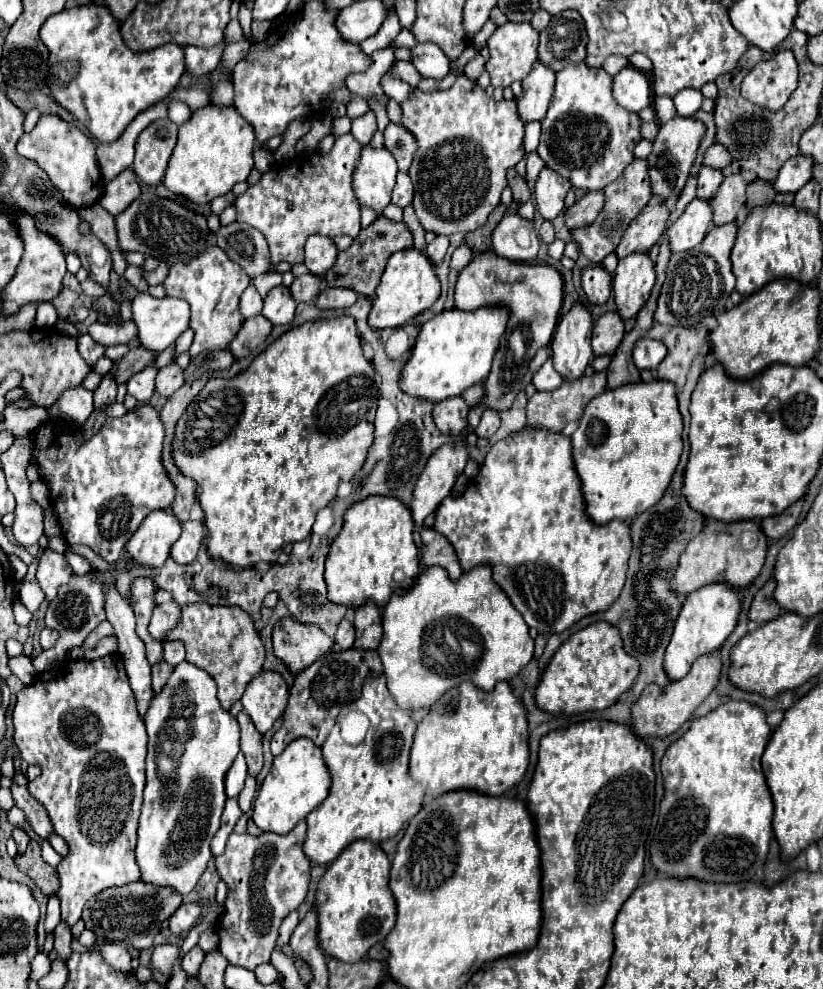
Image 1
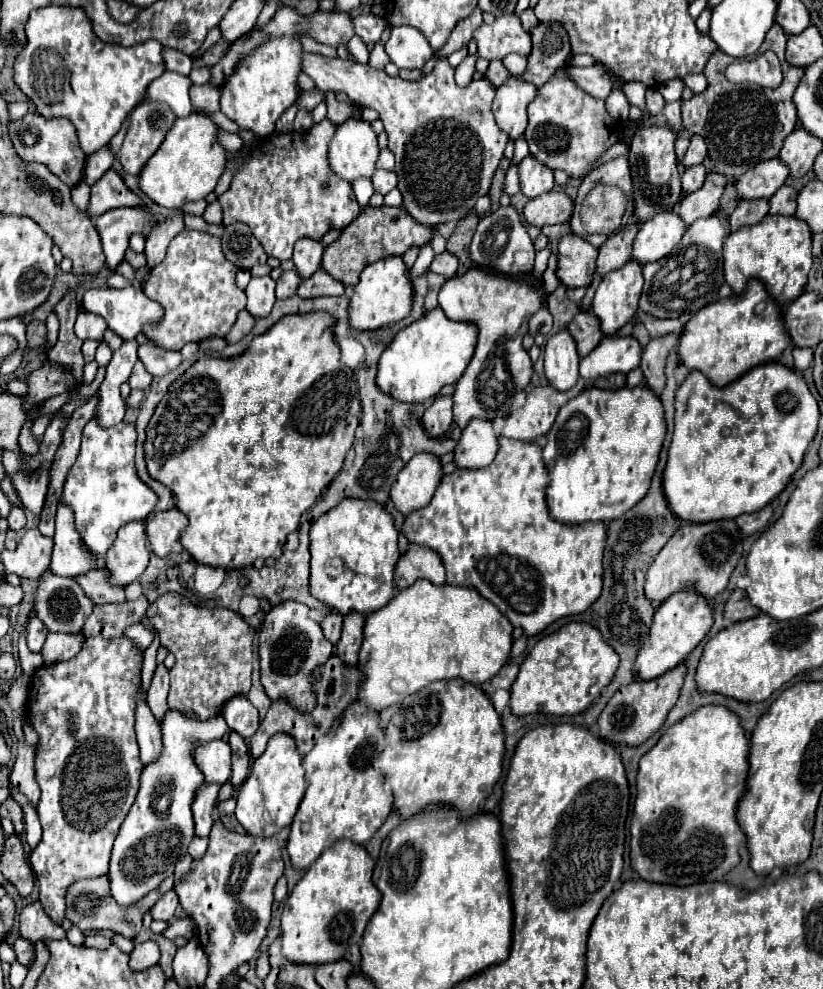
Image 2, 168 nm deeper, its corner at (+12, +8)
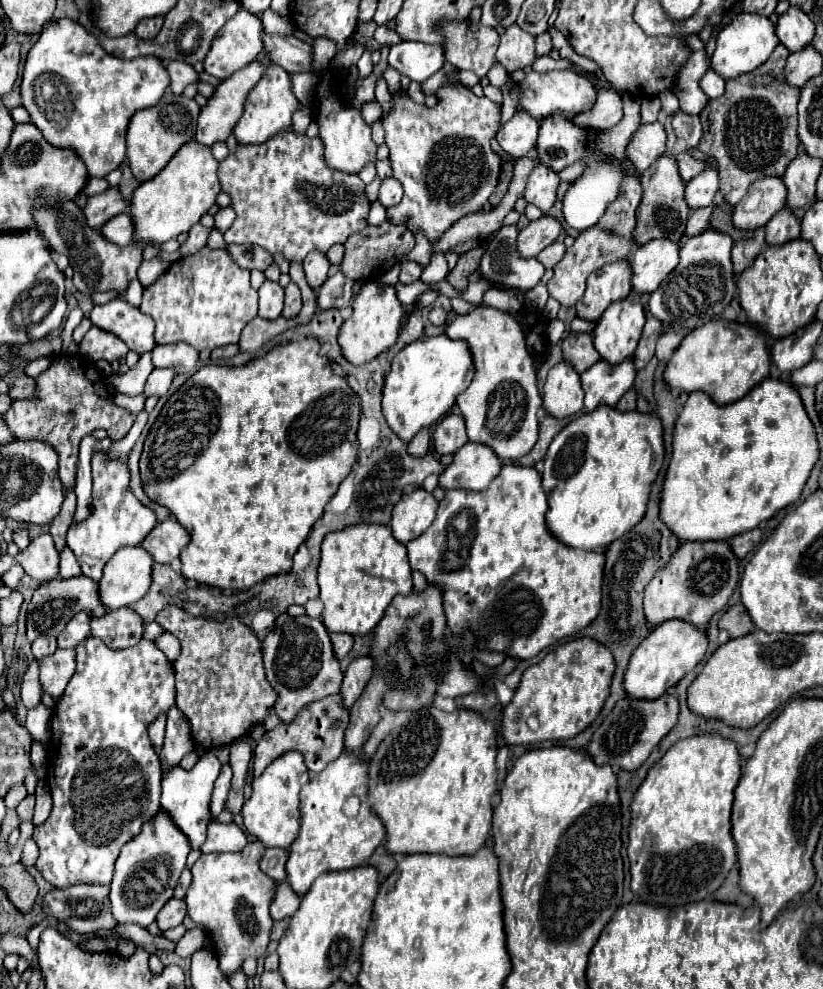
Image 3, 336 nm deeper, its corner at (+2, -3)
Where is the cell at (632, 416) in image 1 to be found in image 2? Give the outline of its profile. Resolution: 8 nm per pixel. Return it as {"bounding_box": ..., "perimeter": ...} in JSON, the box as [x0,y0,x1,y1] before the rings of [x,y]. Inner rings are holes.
{"bounding_box":[543,387,665,525],"perimeter":[[[591,387],[563,405],[555,419],[555,425],[545,435],[543,447],[543,463],[549,473],[547,505],[551,519],[559,523],[599,521],[607,525],[607,521],[619,519],[623,513],[627,513],[627,509],[631,509],[645,497],[647,487],[651,485],[665,431],[663,405],[659,397],[647,387],[623,387],[617,391]]]}

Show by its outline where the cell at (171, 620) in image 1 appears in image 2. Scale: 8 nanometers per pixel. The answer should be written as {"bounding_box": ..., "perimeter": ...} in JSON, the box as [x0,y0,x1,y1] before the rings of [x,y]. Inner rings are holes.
{"bounding_box":[83,595,149,639],"perimeter":[[[143,595],[133,601],[95,605],[93,613],[85,621],[83,635],[105,637],[105,639],[121,637],[129,625],[133,625],[145,617],[147,607],[149,607],[149,601]]]}

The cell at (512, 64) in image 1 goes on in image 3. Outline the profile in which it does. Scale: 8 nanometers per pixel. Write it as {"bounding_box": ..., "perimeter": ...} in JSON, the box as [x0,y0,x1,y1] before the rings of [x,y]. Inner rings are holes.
{"bounding_box":[495,24,535,72],"perimeter":[[[517,24],[509,26],[501,36],[501,44],[495,52],[497,64],[501,64],[507,72],[525,70],[535,62],[535,38],[521,30]]]}

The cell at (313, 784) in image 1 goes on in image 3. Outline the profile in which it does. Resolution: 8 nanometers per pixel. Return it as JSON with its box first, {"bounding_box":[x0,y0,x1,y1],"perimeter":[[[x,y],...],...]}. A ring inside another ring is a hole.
{"bounding_box":[241,752,309,848],"perimeter":[[[287,752],[273,760],[273,764],[269,764],[269,768],[251,782],[253,792],[241,812],[245,830],[257,836],[267,848],[289,848],[301,828],[299,792],[307,782],[309,770],[305,768],[305,758],[299,752]]]}

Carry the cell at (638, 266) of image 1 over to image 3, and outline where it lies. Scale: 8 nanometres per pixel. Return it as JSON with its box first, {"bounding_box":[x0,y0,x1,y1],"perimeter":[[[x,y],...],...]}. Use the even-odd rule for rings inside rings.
{"bounding_box":[593,296,645,364],"perimeter":[[[627,296],[625,300],[611,304],[593,330],[595,348],[601,358],[611,364],[619,364],[625,358],[633,356],[641,338],[643,324],[645,310],[641,308],[639,298]]]}

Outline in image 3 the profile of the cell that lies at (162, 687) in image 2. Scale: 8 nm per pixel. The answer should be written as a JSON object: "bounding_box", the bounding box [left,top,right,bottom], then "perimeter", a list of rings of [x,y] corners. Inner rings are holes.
{"bounding_box":[161,706,195,766],"perimeter":[[[171,706],[167,710],[167,728],[165,728],[165,742],[161,748],[161,762],[165,766],[175,766],[181,758],[195,748],[193,736],[189,732],[189,722],[181,716],[181,710]]]}

